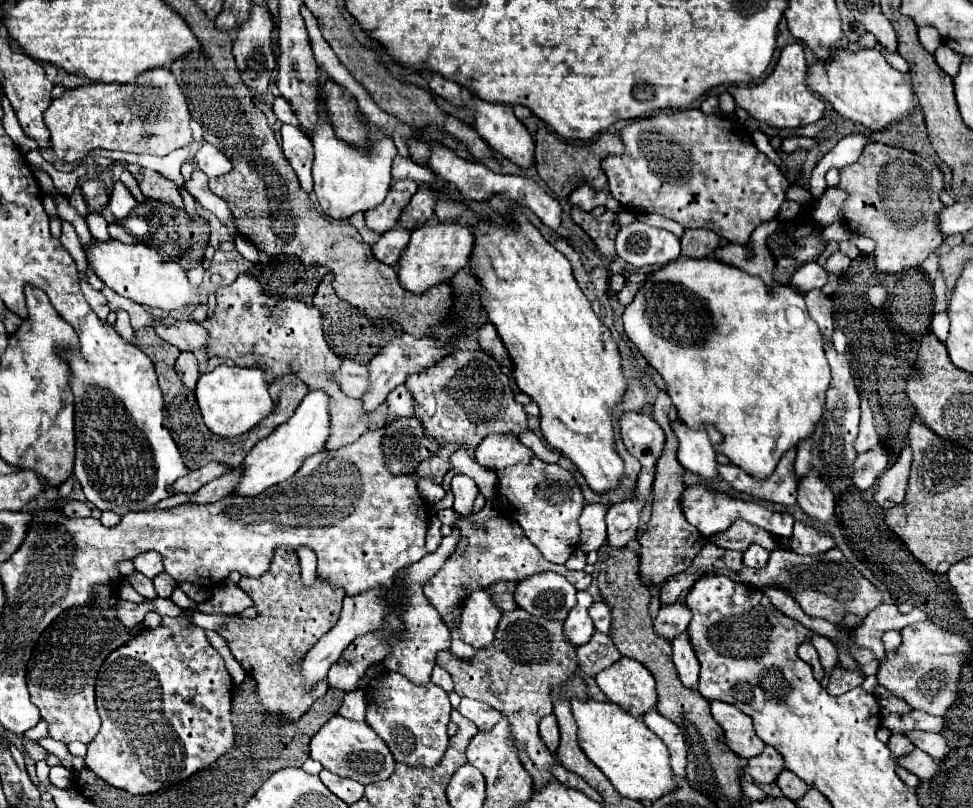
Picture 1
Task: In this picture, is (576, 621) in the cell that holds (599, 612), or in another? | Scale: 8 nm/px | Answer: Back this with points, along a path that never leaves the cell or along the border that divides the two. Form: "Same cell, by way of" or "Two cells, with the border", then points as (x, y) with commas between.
Two cells, with the border (595, 601), (593, 602), (593, 604), (591, 604), (591, 607), (589, 608), (589, 616), (591, 617), (593, 626), (595, 627), (596, 631)

